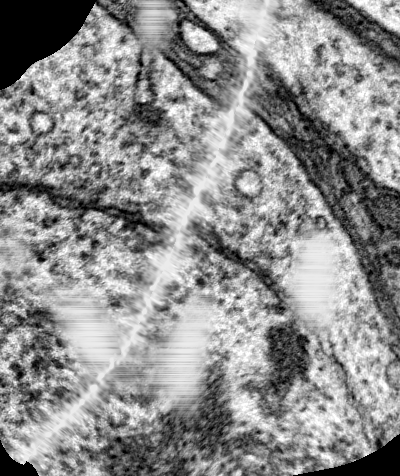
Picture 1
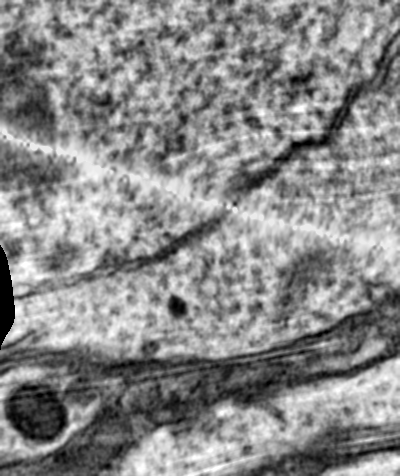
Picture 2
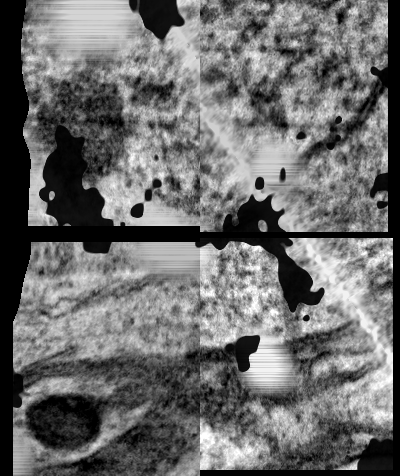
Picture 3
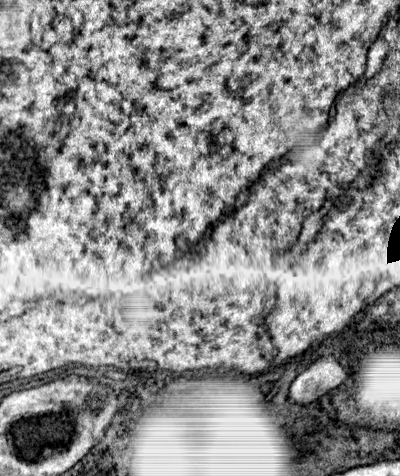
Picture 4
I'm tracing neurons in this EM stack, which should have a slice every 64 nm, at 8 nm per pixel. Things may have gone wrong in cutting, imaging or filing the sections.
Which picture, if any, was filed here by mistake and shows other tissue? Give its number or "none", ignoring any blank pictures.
none

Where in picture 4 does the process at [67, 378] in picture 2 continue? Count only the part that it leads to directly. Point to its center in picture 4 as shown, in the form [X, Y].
[40, 433]

